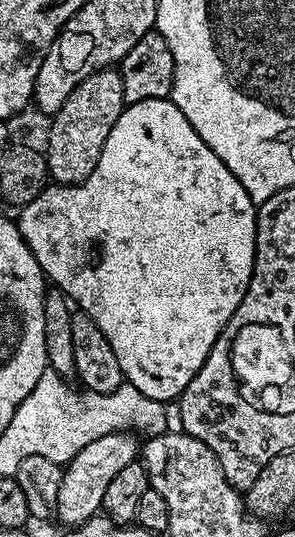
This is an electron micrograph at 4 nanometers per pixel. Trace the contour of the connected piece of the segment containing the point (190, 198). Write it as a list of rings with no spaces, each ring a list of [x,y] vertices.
[[[168,98],[158,100],[142,100],[125,105],[118,116],[117,123],[107,137],[102,148],[97,167],[85,182],[76,186],[61,186],[50,184],[40,193],[29,206],[19,207],[18,225],[20,234],[32,250],[32,255],[38,260],[45,279],[55,289],[67,295],[69,299],[86,315],[98,328],[102,328],[102,336],[110,340],[110,348],[114,348],[114,356],[118,356],[118,364],[122,368],[127,385],[138,388],[142,396],[150,396],[150,400],[168,404],[179,399],[183,390],[194,380],[194,376],[202,368],[206,356],[210,356],[212,345],[226,328],[230,316],[242,304],[242,296],[246,296],[246,288],[250,284],[252,265],[256,255],[256,211],[257,203],[238,184],[234,172],[218,160],[208,145],[194,132],[190,120],[182,116],[182,112]]]

